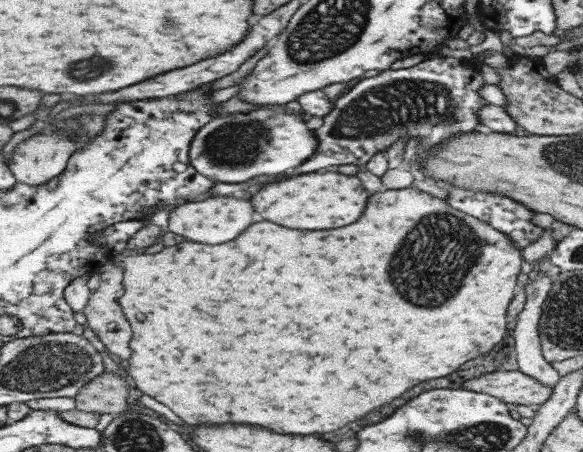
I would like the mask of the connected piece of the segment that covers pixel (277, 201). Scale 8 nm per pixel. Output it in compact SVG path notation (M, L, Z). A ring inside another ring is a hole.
M307 173L287 181L271 183L263 187L255 197L257 213L273 223L281 223L293 229L337 229L355 223L365 207L369 193L363 187L361 179L343 175L343 173Z

